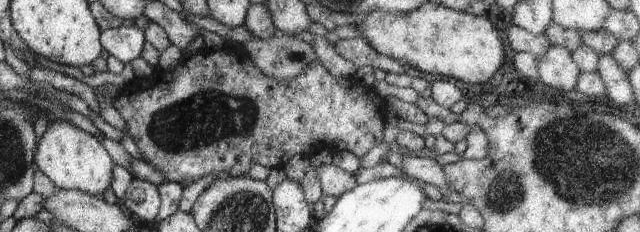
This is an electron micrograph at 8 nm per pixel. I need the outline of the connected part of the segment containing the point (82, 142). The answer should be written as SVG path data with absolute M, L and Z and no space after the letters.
M55 117L49 121L35 156L38 169L60 189L78 190L100 196L106 192L112 181L114 163L102 143L96 141L90 133L84 133L75 124L59 117L58 120Z

